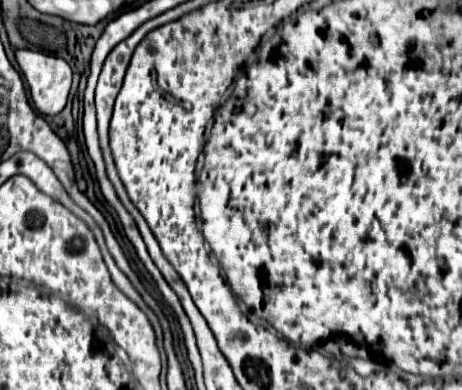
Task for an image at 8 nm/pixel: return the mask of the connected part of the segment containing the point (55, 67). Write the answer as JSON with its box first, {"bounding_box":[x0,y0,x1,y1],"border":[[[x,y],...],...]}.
{"bounding_box":[16,49,70,115],"border":[[[16,49],[16,61],[30,85],[36,109],[42,115],[58,115],[70,93],[70,65],[60,57],[32,49]]]}

